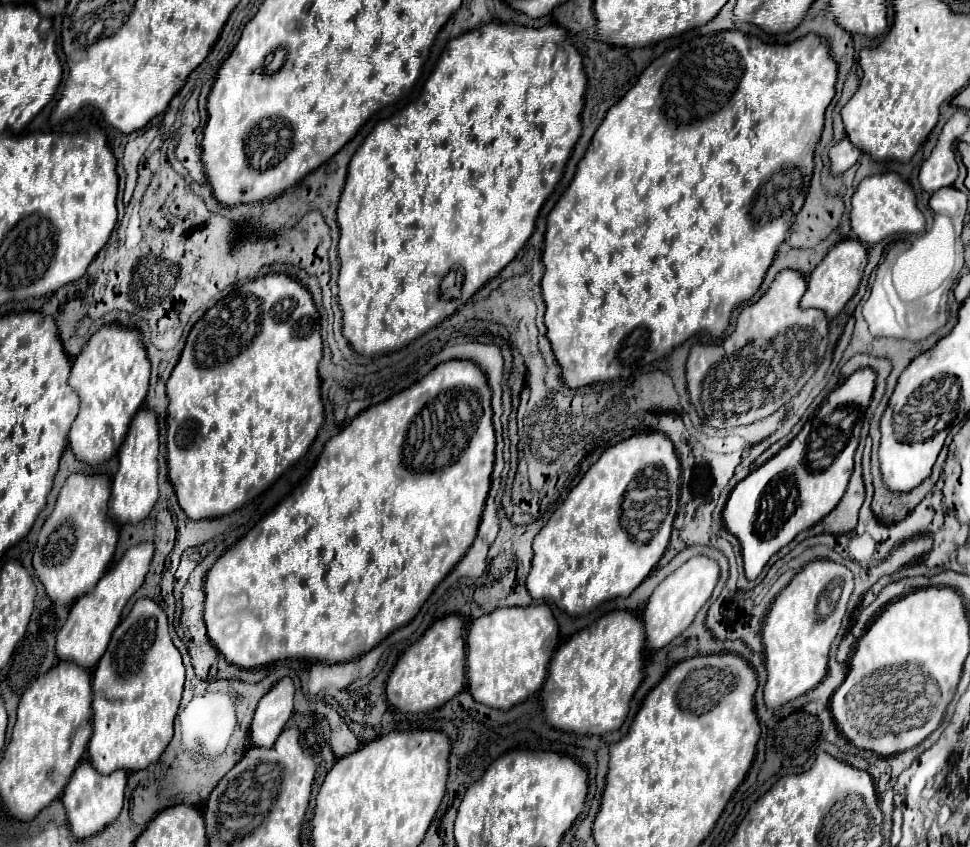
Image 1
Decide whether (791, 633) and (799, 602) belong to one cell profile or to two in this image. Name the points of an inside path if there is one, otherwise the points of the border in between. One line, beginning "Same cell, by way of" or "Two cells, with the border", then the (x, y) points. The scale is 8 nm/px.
Same cell, by way of (795, 618)

